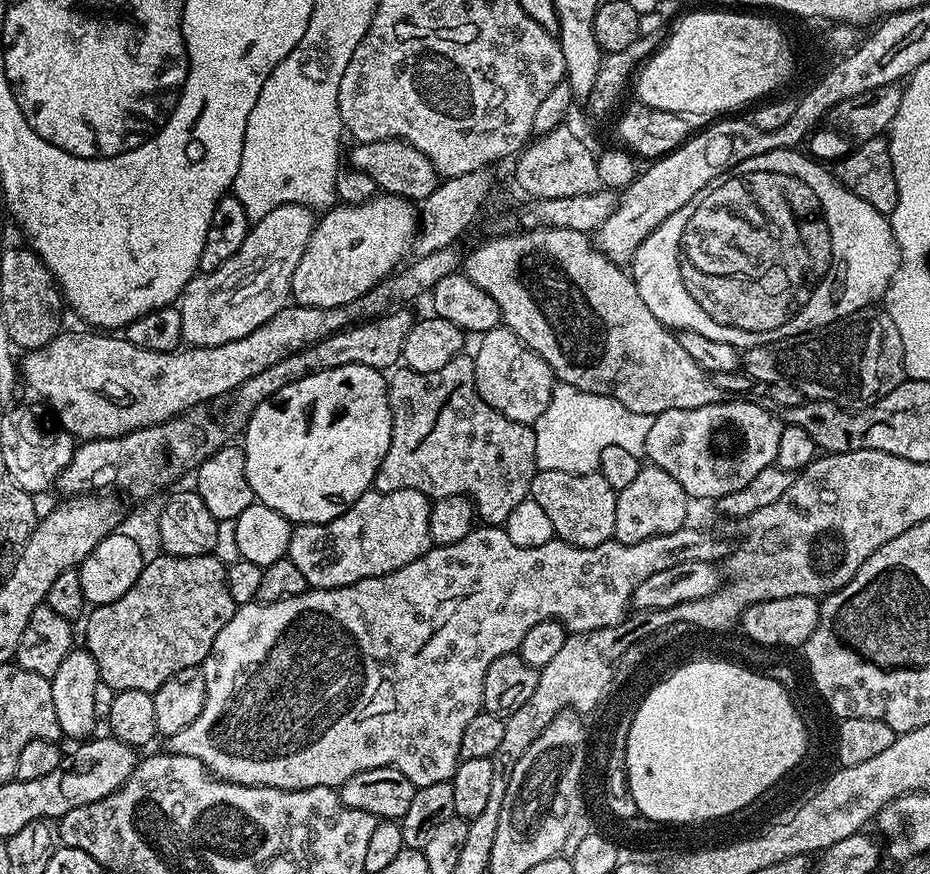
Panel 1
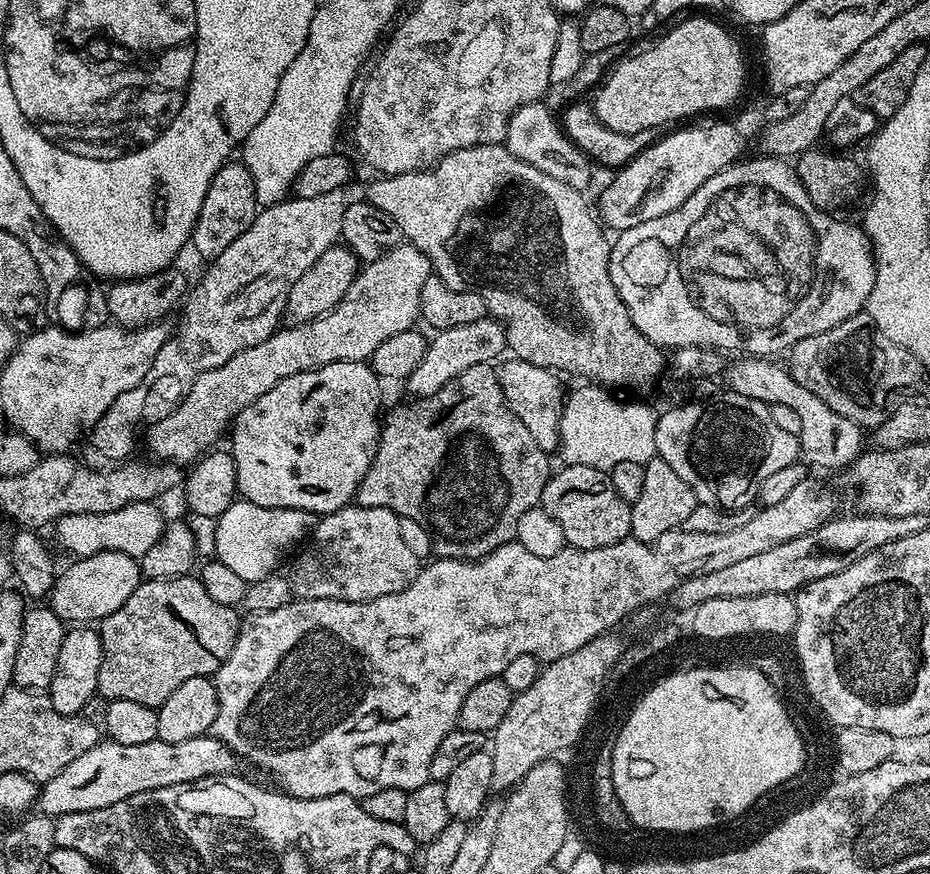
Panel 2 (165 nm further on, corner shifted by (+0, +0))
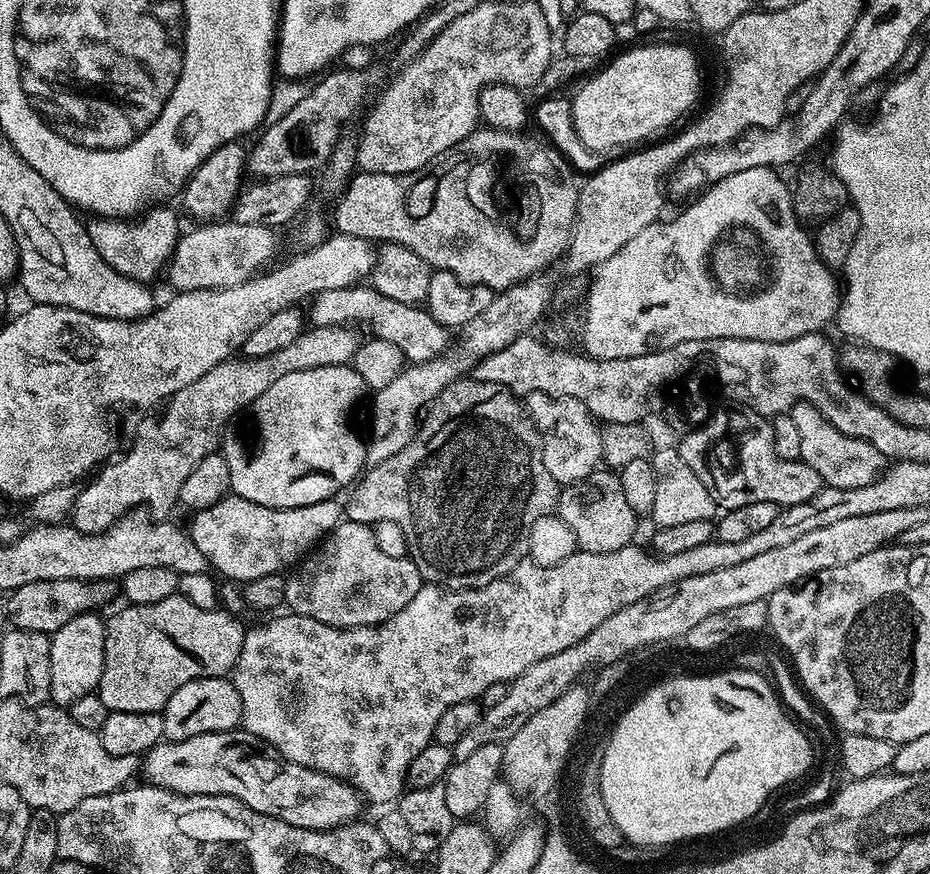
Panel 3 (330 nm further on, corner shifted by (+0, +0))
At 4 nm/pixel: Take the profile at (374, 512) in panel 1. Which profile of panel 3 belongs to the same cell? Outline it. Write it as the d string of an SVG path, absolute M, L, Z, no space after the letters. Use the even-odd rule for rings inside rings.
M350 519L337 524L315 551L299 561L291 575L286 579L284 602L287 611L335 628L386 622L394 618L394 614L398 614L398 610L402 610L422 586L420 571L412 560L407 556L390 558L382 554L374 542L372 528Z

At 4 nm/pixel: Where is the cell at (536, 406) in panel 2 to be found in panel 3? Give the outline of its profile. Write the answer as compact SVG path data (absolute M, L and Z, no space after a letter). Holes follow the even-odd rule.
M535 392L526 397L526 407L534 426L540 431L540 441L544 443L542 458L546 462L546 470L550 470L557 484L577 484L601 467L604 455L602 428L582 402Z

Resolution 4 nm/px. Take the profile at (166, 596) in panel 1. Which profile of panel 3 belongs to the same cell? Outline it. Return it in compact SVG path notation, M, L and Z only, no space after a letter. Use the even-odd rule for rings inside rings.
M179 594L162 598L162 602L128 604L121 612L112 617L109 615L104 626L106 650L98 689L102 702L106 702L109 712L163 713L166 702L174 698L178 686L186 686L186 682L207 676L227 677L236 667L246 631L245 625L240 625L236 619L233 613L219 607L202 610Z

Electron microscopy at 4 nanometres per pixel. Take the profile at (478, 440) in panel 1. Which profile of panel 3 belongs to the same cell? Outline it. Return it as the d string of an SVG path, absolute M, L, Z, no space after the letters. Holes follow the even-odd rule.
M461 378L450 386L446 386L442 390L442 394L438 394L438 398L427 409L422 423L415 429L410 446L406 446L406 450L398 450L398 454L394 454L394 458L386 458L382 463L373 464L367 469L366 475L355 485L357 488L356 493L352 496L352 501L343 505L342 512L347 519L359 524L374 526L378 522L395 522L397 526L402 526L402 534L406 534L408 543L407 557L414 562L414 566L418 566L421 581L453 590L485 588L490 582L513 572L522 563L528 555L530 526L534 526L534 522L538 522L538 518L551 516L557 511L562 488L551 476L550 470L546 470L546 462L542 458L543 449L544 443L540 441L540 431L534 426L532 417L528 415L527 407L521 403L516 393L510 391L509 388L498 386L494 382Z

